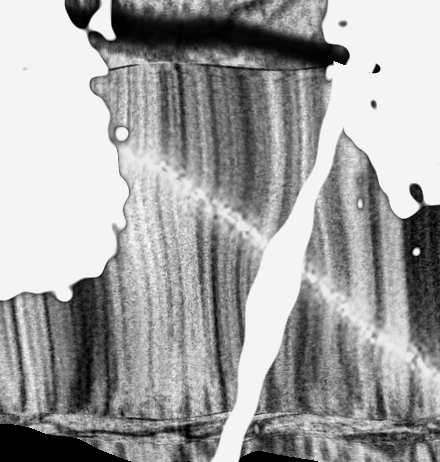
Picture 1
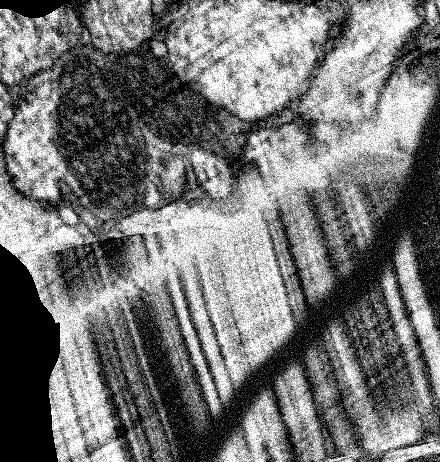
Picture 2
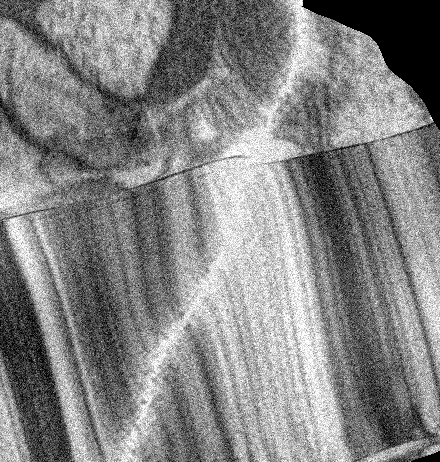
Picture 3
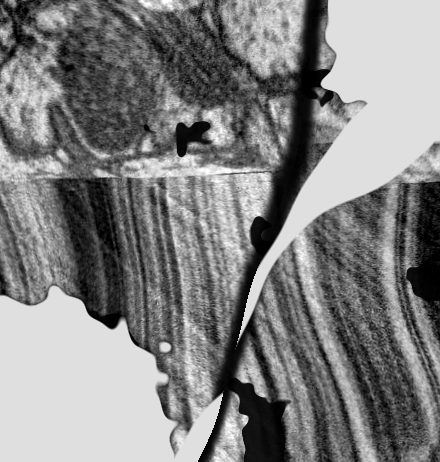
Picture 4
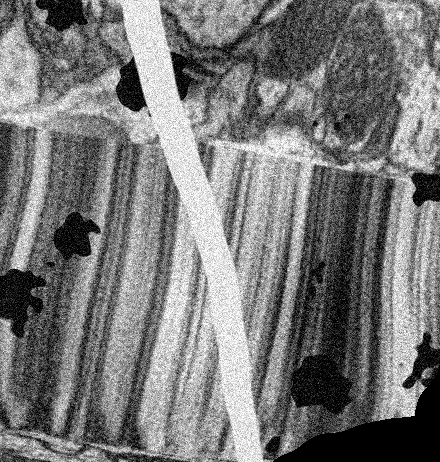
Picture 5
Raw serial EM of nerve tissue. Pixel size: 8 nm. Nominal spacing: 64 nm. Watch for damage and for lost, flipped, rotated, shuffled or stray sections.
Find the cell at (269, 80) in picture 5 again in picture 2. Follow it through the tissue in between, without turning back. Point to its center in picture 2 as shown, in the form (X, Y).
(214, 174)

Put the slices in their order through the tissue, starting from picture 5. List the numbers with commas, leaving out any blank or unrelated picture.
5, 4, 2, 3, 1

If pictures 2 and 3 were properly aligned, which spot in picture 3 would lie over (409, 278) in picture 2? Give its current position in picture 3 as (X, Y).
(58, 361)

